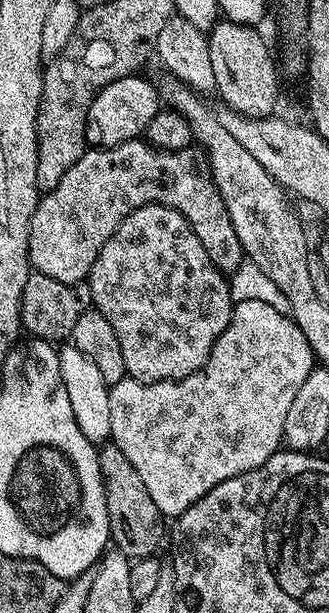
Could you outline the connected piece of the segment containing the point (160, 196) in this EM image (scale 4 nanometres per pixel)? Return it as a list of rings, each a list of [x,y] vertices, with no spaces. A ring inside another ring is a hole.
[[[129,140],[115,148],[91,147],[59,184],[39,199],[28,238],[30,267],[39,277],[77,285],[89,277],[99,250],[125,216],[145,204],[163,204],[175,208],[190,223],[190,229],[208,250],[208,258],[222,273],[234,273],[244,259],[242,237],[236,234],[218,185],[205,151],[194,146],[164,152],[145,142]]]

